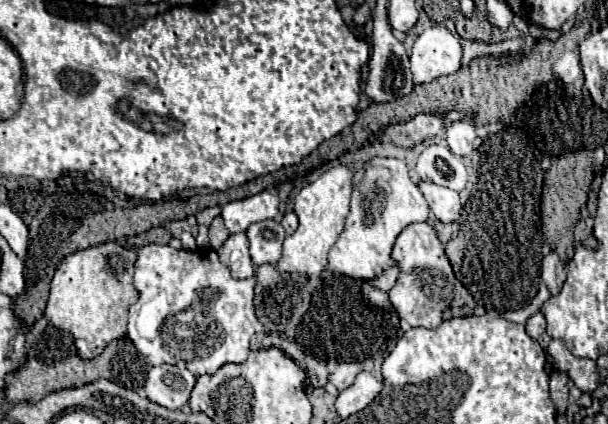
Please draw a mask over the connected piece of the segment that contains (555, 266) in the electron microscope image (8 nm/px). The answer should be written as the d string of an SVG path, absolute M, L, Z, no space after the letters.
M550 250L544 260L542 260L542 268L540 268L540 276L542 282L548 286L550 294L558 294L564 280L566 280L566 272L564 272L564 262L558 258L558 254L554 250Z

